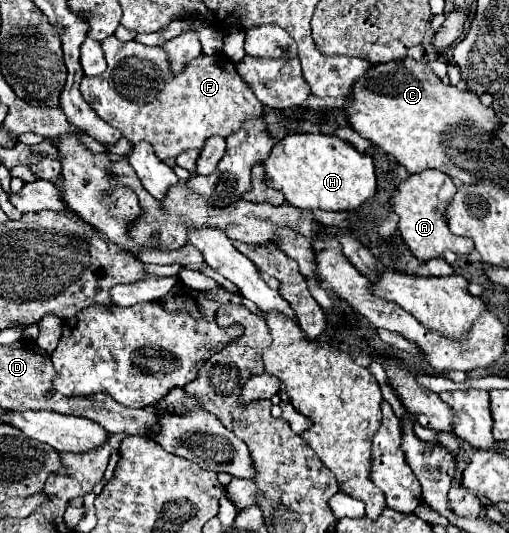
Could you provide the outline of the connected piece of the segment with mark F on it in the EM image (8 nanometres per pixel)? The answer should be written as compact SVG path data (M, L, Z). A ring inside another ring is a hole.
M107 36L101 42L101 46L105 52L107 70L105 74L95 78L87 78L87 76L83 78L81 82L83 98L89 102L89 106L93 106L93 110L107 124L117 128L133 144L141 140L153 142L157 156L161 160L175 158L181 152L187 152L191 148L201 148L205 140L215 134L229 136L237 132L247 120L259 118L263 114L263 104L257 102L257 96L253 94L251 86L237 74L235 64L225 54L213 54L213 56L201 54L189 64L189 70L185 70L185 74L179 74L177 78L169 78L163 48L149 48L135 40L119 42L115 36Z

